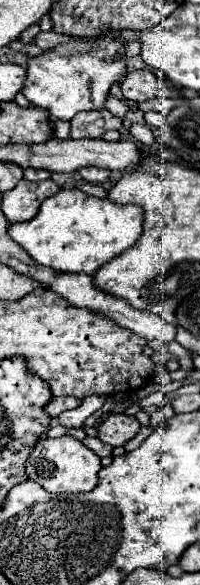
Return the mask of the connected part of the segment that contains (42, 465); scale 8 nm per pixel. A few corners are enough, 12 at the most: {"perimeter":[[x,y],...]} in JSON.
{"perimeter":[[64,435],[40,439],[26,473],[50,493],[98,485],[100,457]]}

